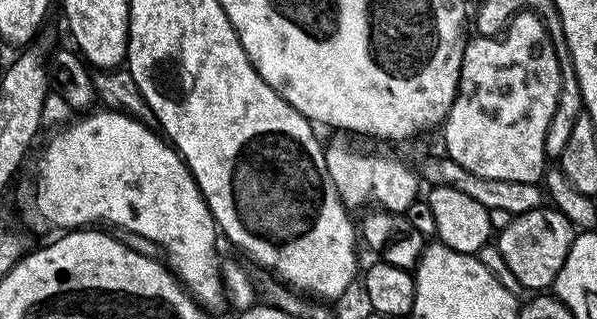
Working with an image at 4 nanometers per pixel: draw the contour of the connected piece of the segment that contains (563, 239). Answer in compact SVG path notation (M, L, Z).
M540 208L514 215L509 228L498 231L497 245L501 256L505 256L505 264L509 264L509 272L517 276L520 287L524 291L531 290L527 292L543 292L554 287L557 272L561 272L565 256L569 256L576 233L575 227L561 216L559 210Z

